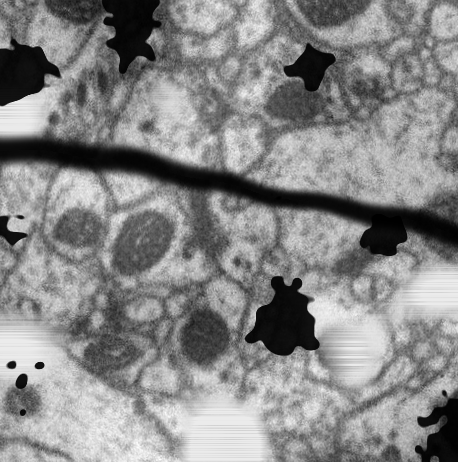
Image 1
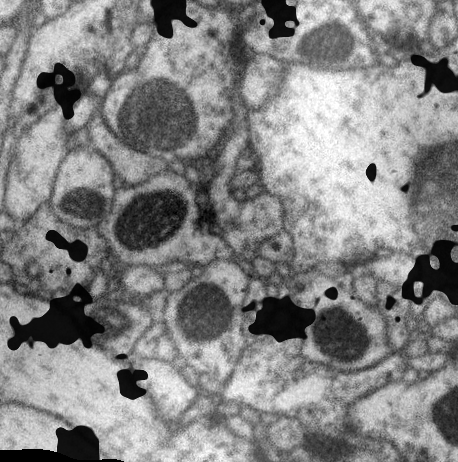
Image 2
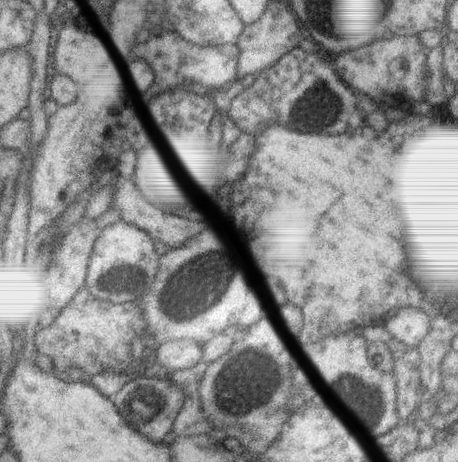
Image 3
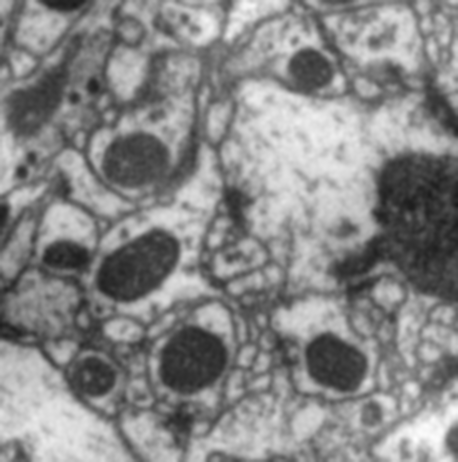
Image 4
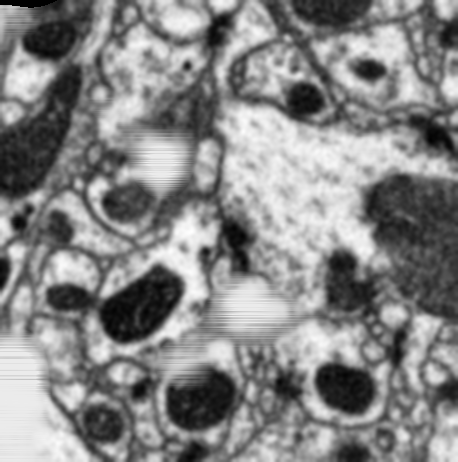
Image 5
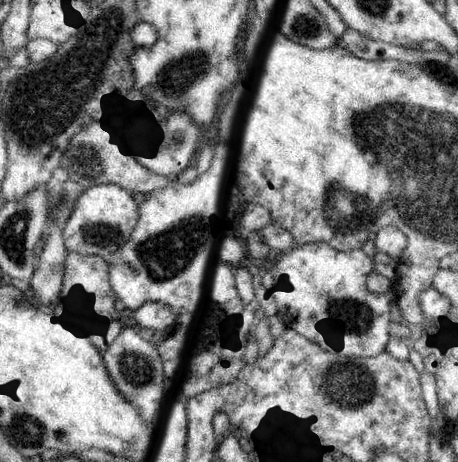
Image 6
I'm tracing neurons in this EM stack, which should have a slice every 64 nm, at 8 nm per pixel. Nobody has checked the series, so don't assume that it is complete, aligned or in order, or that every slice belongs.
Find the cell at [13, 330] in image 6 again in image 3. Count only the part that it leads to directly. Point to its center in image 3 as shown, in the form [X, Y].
[62, 433]

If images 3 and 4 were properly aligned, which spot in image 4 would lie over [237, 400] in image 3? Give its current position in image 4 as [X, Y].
[189, 374]

